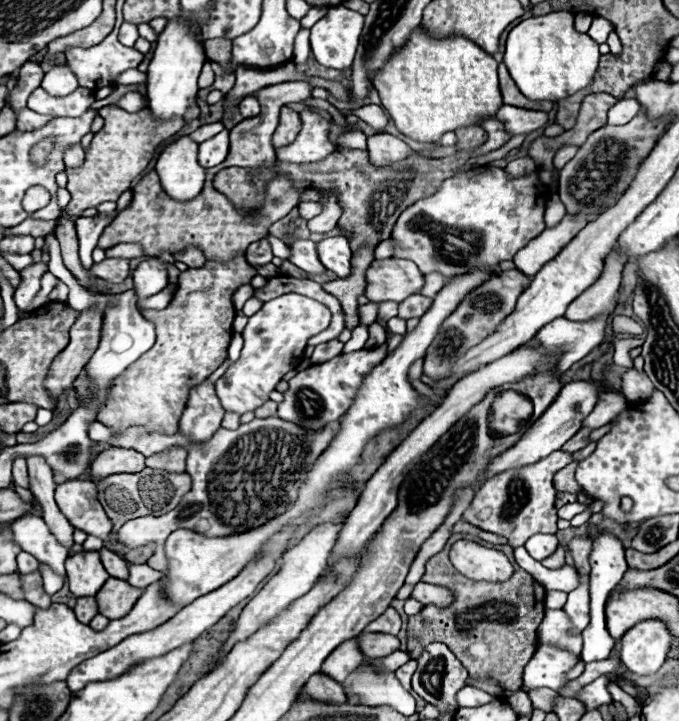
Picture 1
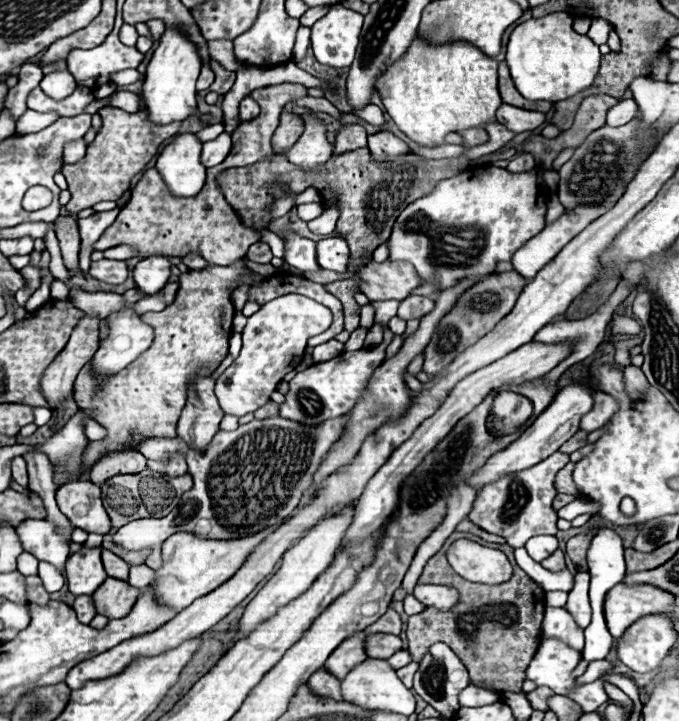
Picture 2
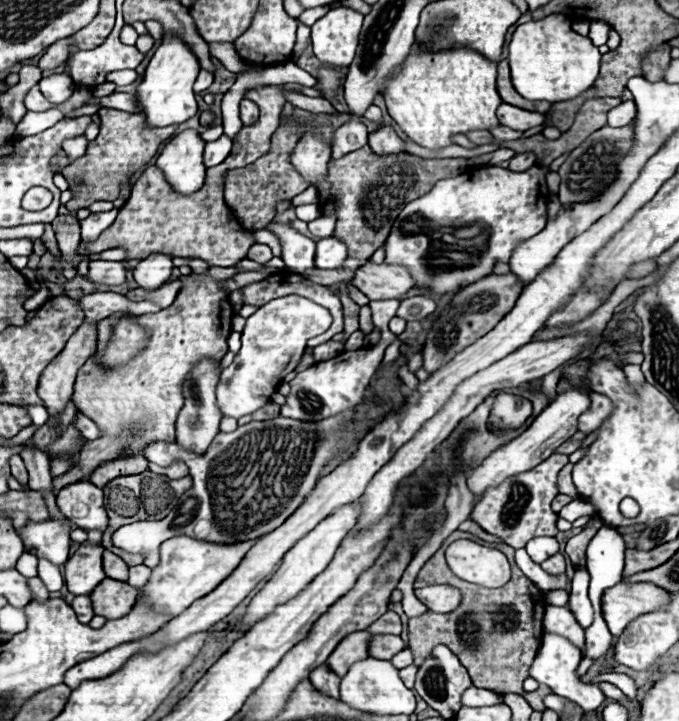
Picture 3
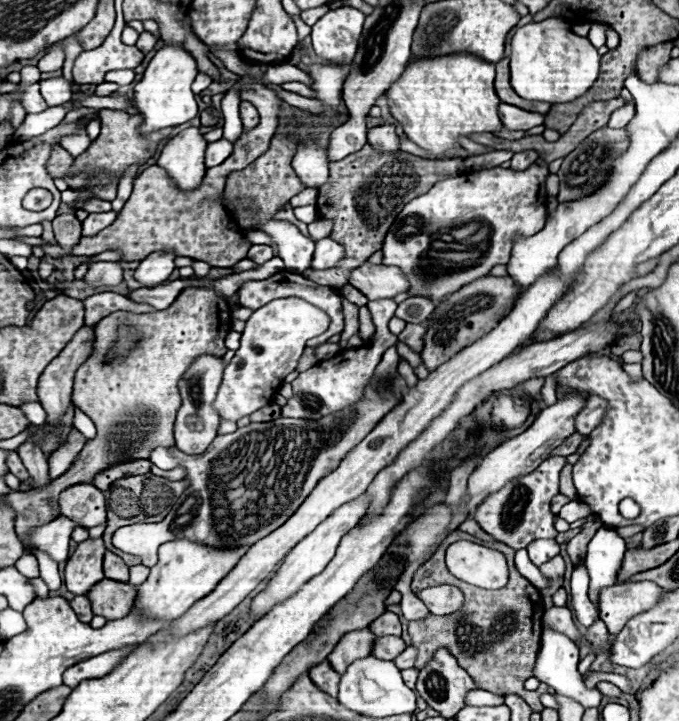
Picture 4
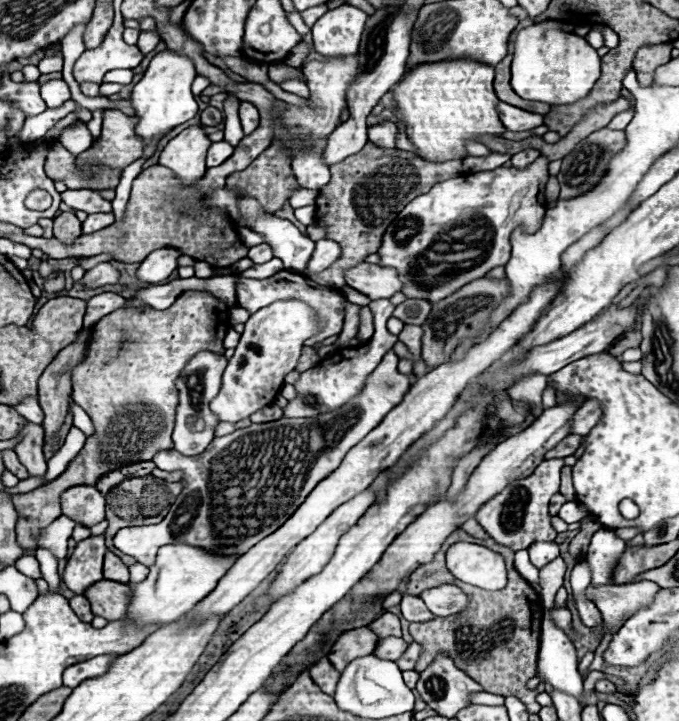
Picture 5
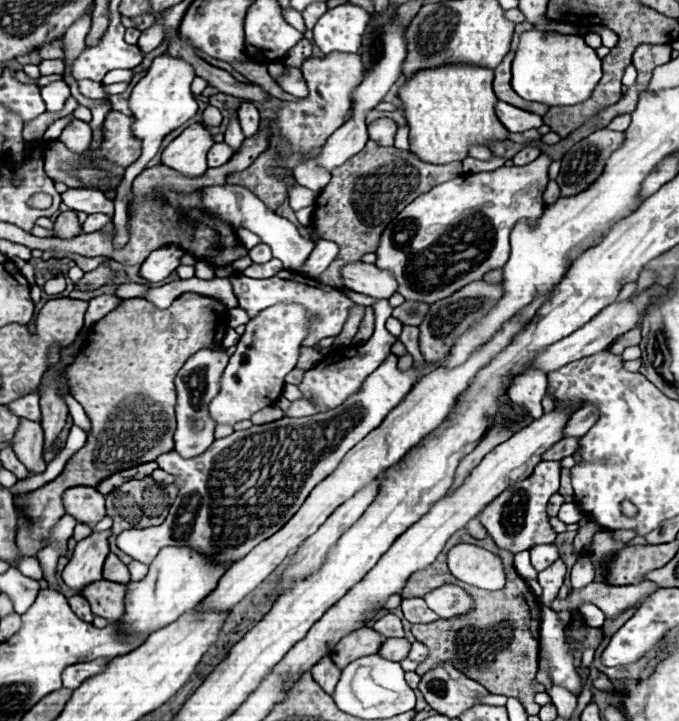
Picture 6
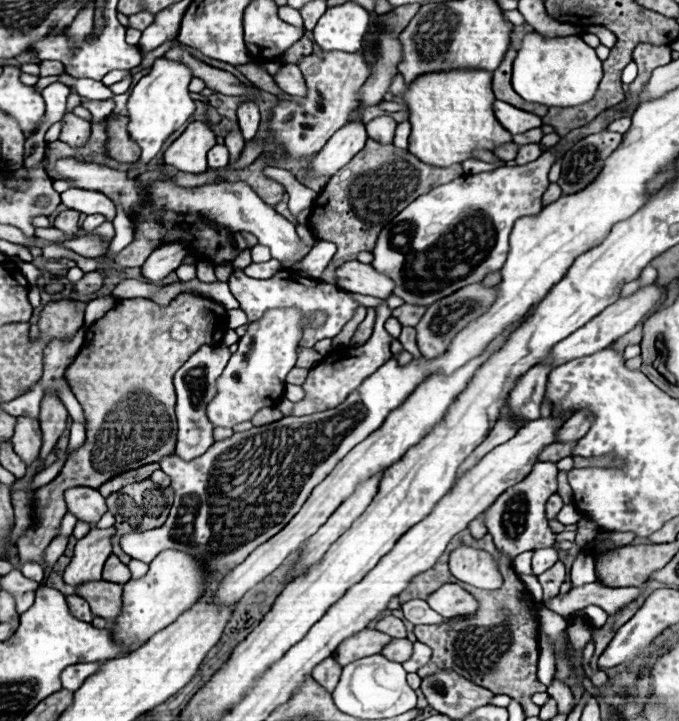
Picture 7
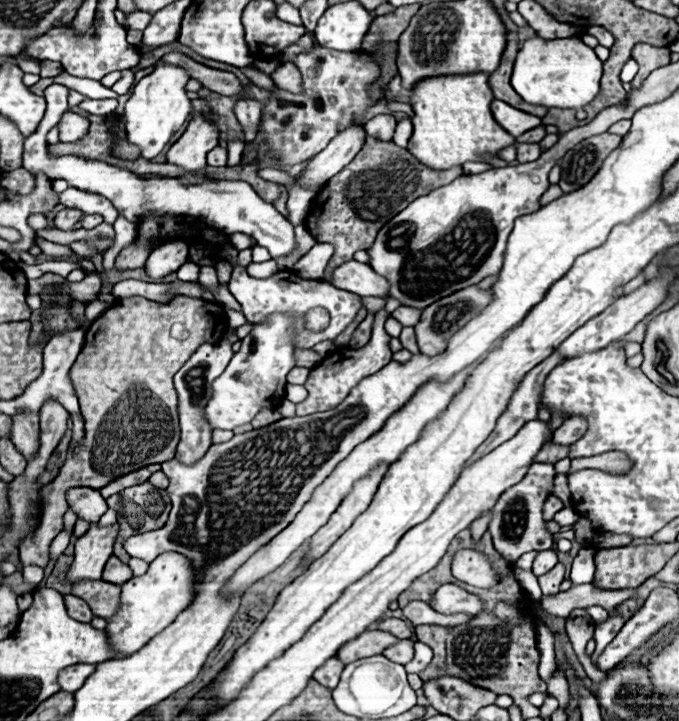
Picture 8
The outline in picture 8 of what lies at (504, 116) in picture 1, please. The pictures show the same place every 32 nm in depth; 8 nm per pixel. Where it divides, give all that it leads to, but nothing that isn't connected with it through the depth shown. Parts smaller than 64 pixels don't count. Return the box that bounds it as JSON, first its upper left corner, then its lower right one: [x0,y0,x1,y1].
[492,100,542,136]

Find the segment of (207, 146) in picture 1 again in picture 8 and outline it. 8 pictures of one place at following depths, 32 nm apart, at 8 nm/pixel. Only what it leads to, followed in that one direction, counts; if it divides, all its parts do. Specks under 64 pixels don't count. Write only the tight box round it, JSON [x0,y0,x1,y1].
[208,146,228,166]

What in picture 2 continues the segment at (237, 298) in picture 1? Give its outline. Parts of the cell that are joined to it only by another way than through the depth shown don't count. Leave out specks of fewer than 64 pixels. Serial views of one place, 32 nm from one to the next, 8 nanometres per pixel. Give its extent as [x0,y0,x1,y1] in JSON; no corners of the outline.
[232,284,250,312]

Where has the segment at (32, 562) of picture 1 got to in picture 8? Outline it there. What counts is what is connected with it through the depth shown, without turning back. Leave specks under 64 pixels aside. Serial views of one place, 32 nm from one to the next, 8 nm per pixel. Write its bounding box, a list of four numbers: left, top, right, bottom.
[22,566,44,584]

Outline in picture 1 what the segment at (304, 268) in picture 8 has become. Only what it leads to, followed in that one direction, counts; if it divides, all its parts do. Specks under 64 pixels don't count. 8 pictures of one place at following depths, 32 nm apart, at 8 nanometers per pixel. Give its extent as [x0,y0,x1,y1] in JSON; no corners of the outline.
[318,236,350,278]

